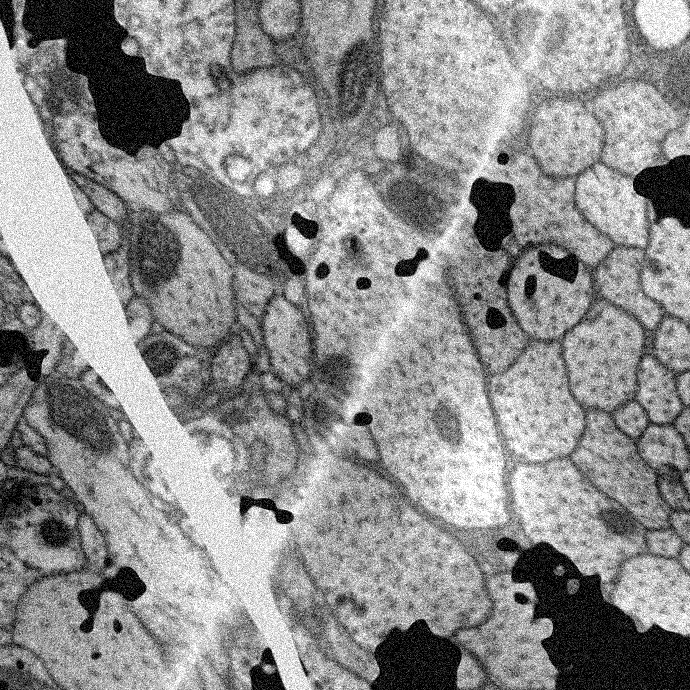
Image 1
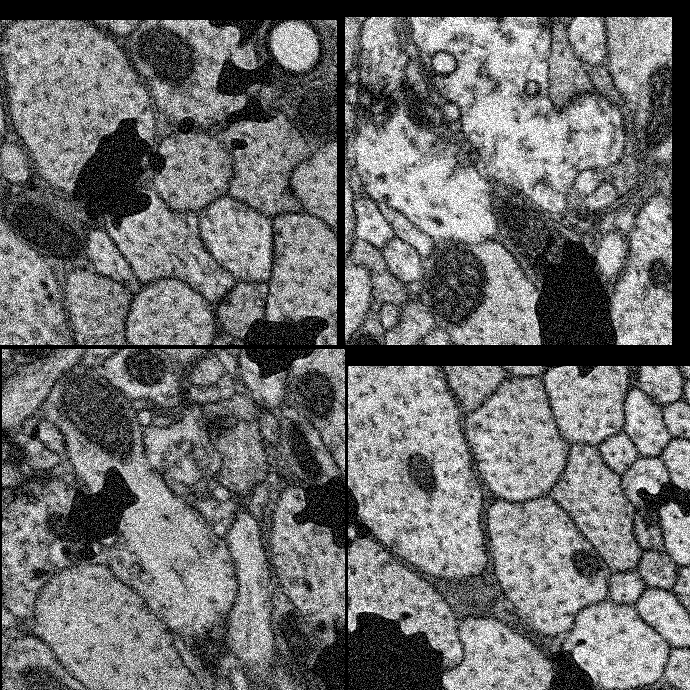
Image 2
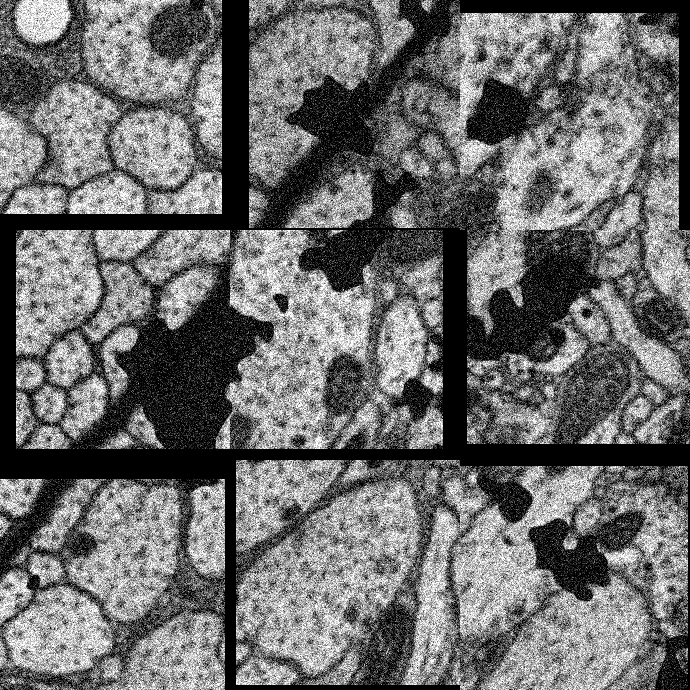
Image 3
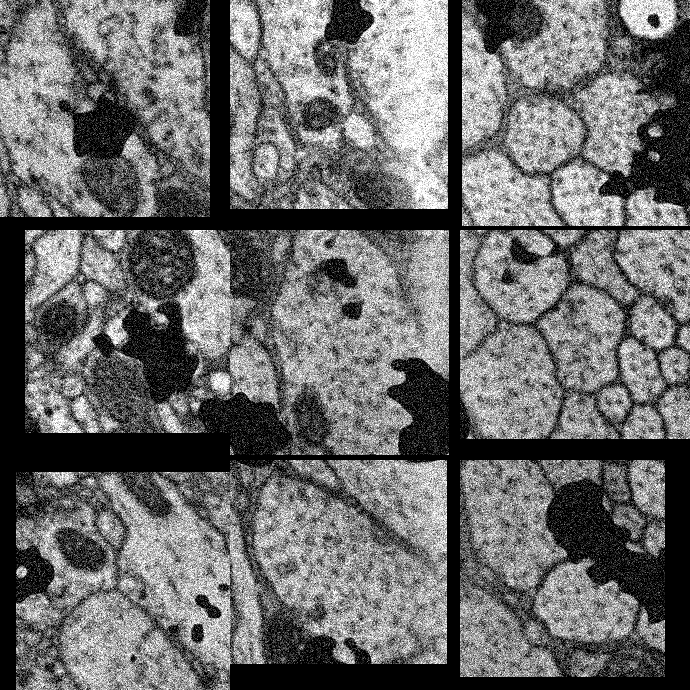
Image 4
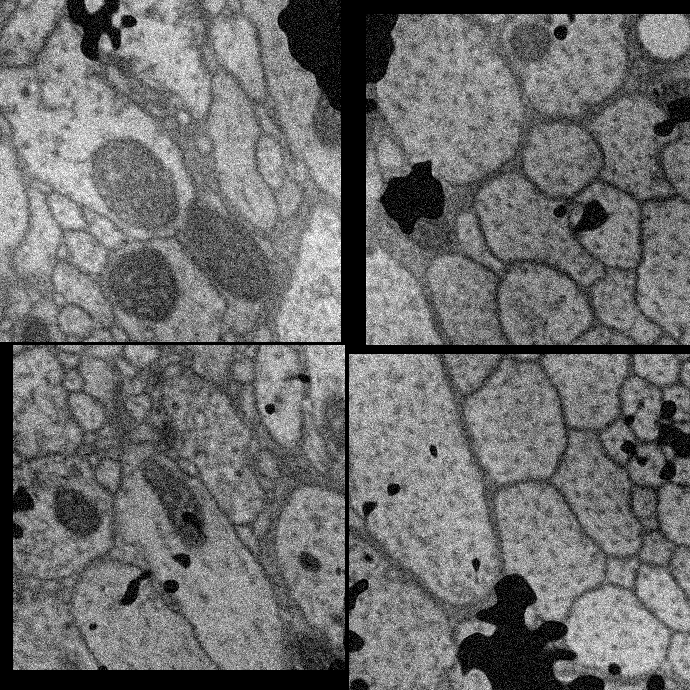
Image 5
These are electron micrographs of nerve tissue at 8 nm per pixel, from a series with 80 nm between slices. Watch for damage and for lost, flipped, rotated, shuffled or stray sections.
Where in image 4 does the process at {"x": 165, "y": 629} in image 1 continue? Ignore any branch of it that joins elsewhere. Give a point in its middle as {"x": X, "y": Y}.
{"x": 174, "y": 564}

